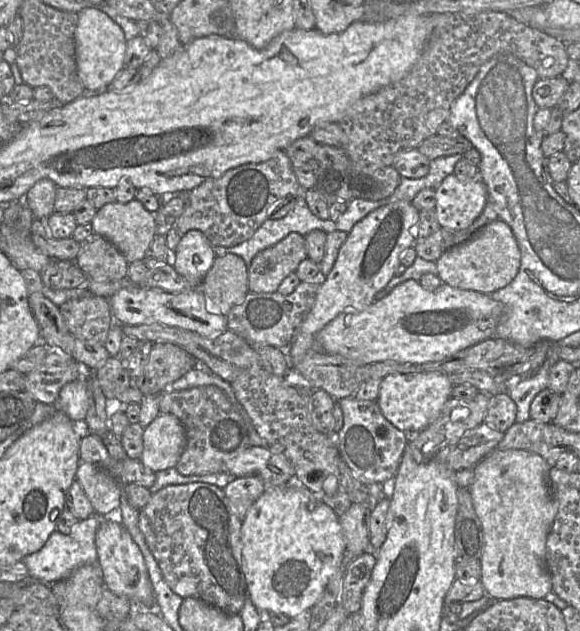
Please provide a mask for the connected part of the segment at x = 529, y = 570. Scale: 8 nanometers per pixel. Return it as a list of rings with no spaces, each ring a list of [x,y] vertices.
[[[521,449],[493,450],[474,468],[474,479],[468,490],[475,512],[483,527],[483,553],[480,558],[480,581],[488,596],[494,600],[528,597],[544,599],[552,592],[551,575],[546,563],[546,540],[557,514],[557,503],[552,495],[549,462],[539,454]]]

